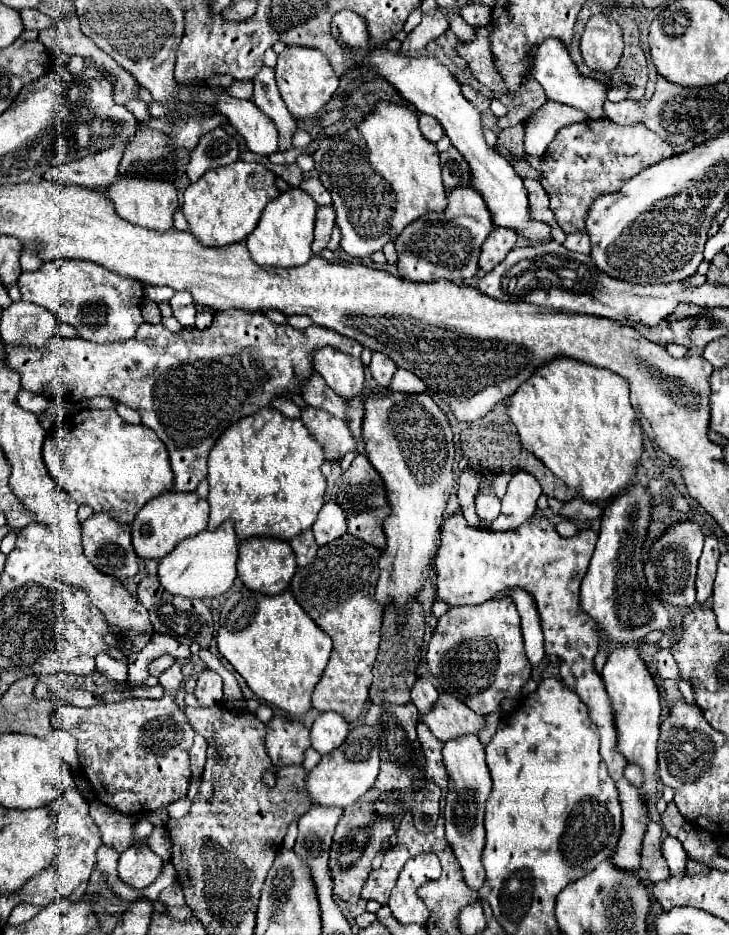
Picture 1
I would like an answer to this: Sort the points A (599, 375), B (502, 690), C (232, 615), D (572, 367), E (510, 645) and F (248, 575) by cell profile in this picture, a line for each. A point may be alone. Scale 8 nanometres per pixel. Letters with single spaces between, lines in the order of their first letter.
A D
B E
C
F

